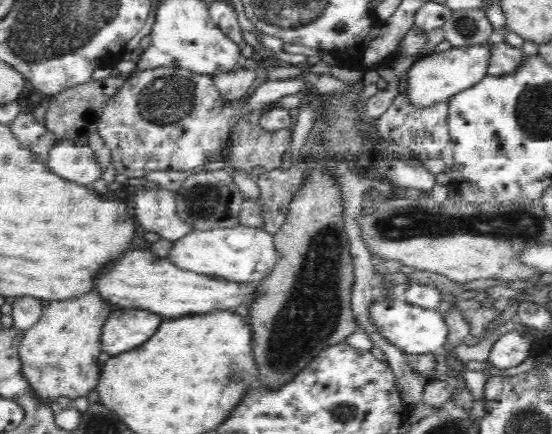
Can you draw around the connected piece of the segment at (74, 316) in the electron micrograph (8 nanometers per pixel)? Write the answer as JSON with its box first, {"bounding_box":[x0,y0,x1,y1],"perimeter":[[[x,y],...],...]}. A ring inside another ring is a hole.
{"bounding_box":[18,290,111,407],"perimeter":[[[97,290],[65,301],[53,301],[42,311],[37,323],[23,331],[22,338],[18,343],[18,354],[20,357],[21,375],[28,383],[32,397],[39,404],[57,407],[59,399],[75,401],[83,399],[89,393],[96,391],[100,381],[101,364],[99,362],[101,328],[105,318],[111,312],[111,307],[106,299],[103,299]]]}

